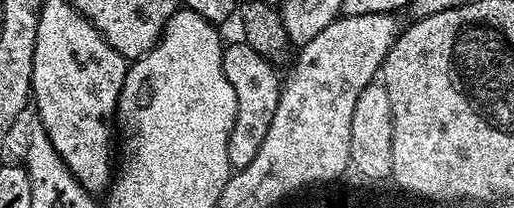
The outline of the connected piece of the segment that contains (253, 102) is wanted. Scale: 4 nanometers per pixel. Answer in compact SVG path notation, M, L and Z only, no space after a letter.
M244 41L228 44L223 53L223 77L231 81L231 89L235 89L237 112L235 125L231 129L231 137L227 145L227 157L230 168L240 169L255 161L255 153L259 153L259 145L263 145L263 137L267 137L267 129L271 129L271 117L275 117L275 109L279 105L282 80L277 79L278 68L263 58L251 45Z

